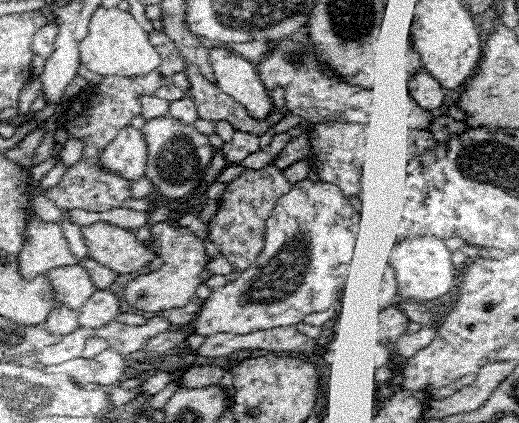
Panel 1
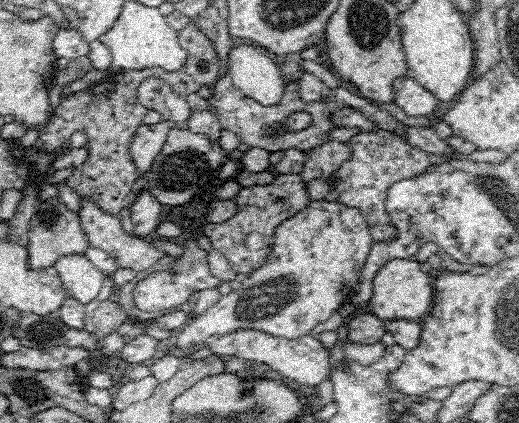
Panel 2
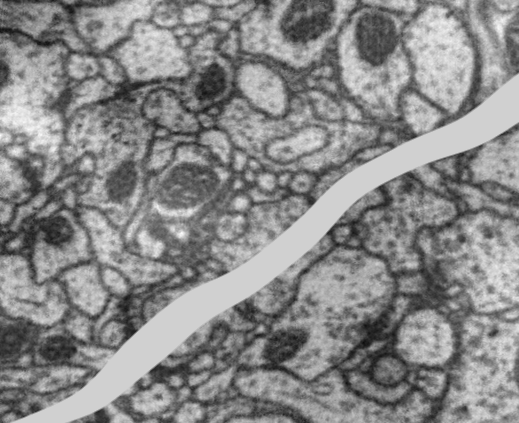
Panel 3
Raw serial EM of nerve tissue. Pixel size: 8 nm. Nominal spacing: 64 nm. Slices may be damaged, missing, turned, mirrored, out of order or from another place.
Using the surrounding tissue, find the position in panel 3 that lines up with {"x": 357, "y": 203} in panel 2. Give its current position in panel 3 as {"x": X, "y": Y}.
{"x": 381, "y": 247}

